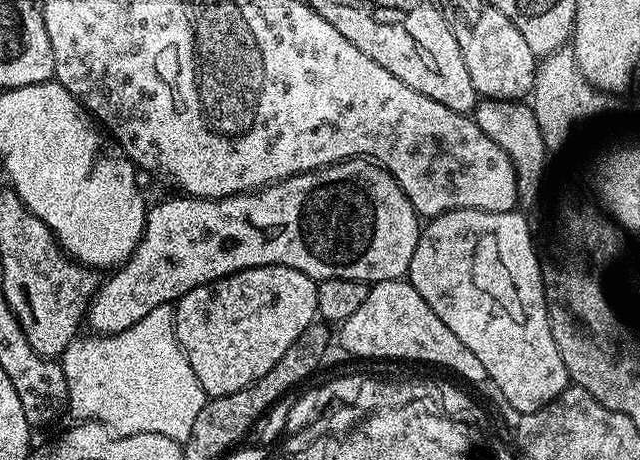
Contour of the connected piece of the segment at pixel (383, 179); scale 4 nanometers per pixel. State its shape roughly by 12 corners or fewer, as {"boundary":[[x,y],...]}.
{"boundary":[[362,157],[148,206],[86,326],[250,267],[402,279],[421,217]]}

